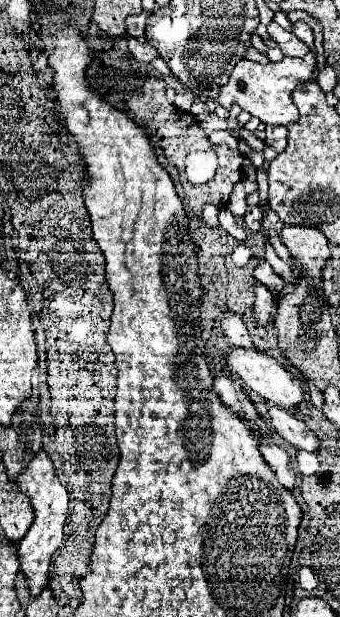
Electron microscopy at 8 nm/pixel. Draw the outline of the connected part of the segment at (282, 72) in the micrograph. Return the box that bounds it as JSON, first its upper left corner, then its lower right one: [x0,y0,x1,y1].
[218,23,316,125]

